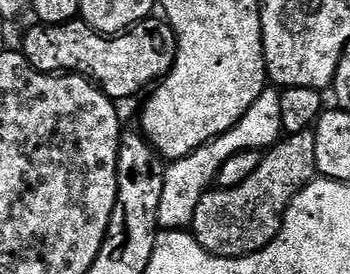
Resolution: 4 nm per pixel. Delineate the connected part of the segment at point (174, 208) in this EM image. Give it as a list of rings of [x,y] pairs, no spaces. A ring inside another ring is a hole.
[[[265,87],[254,106],[246,110],[244,117],[234,127],[206,142],[198,150],[186,154],[181,160],[168,164],[166,186],[163,187],[159,206],[159,227],[164,230],[187,229],[194,218],[194,210],[198,210],[198,202],[202,202],[202,198],[216,184],[216,175],[222,170],[226,158],[251,148],[267,150],[281,139],[283,132],[284,107],[280,92],[275,87]]]

